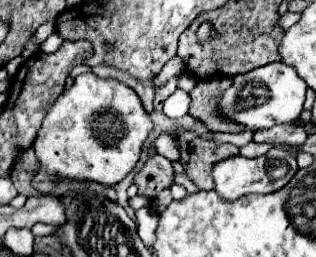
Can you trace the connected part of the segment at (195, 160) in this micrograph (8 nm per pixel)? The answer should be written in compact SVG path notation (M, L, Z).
M176 132L172 134L176 142L180 144L180 162L186 170L186 176L202 190L212 190L212 166L220 160L226 160L230 156L238 154L238 148L232 144L216 146L214 142L202 140L194 132Z

